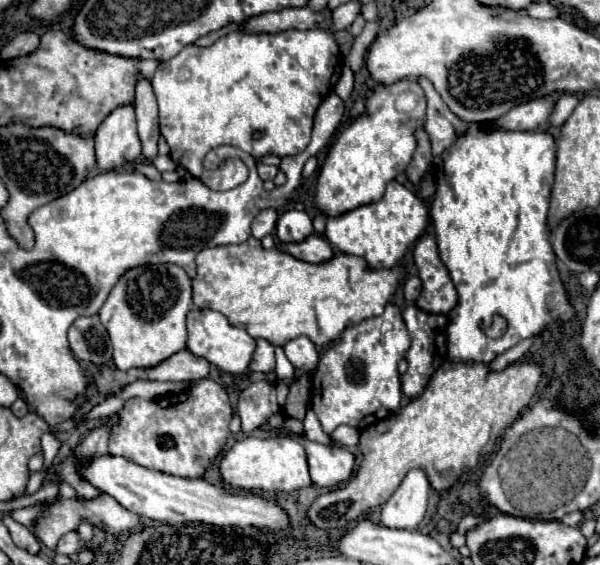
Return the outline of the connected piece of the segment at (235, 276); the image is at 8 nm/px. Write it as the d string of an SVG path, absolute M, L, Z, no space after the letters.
M255 237L239 245L203 249L197 269L193 303L199 309L223 313L231 325L245 329L251 337L263 337L271 345L307 335L317 347L339 341L343 329L367 317L379 317L407 273L403 265L371 269L363 257L341 251L329 261L313 265L277 249L261 249L261 241Z

